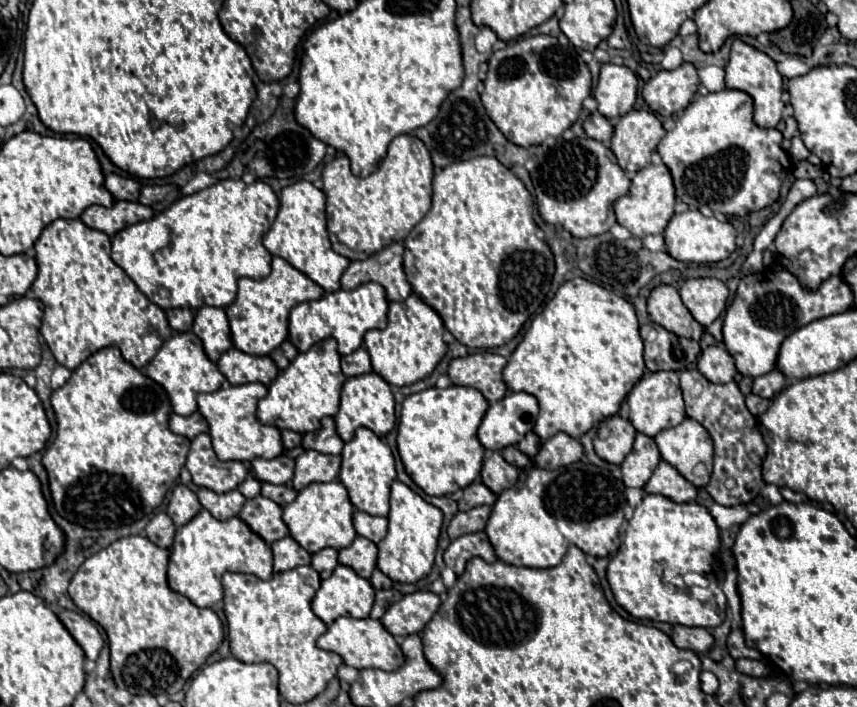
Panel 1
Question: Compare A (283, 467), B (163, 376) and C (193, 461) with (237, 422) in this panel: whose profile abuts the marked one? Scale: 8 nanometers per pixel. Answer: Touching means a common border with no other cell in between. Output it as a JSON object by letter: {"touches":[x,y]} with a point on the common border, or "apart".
{"A":{"touches":[266,458]},"B":{"touches":[207,392]},"C":{"touches":[221,459]}}

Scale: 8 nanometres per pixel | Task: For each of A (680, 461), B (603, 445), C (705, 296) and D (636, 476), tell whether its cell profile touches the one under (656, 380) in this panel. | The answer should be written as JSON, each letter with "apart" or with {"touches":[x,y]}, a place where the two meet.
{"A":{"touches":[670,427]},"B":{"touches":[633,425]},"C":"apart","D":{"touches":[646,434]}}

